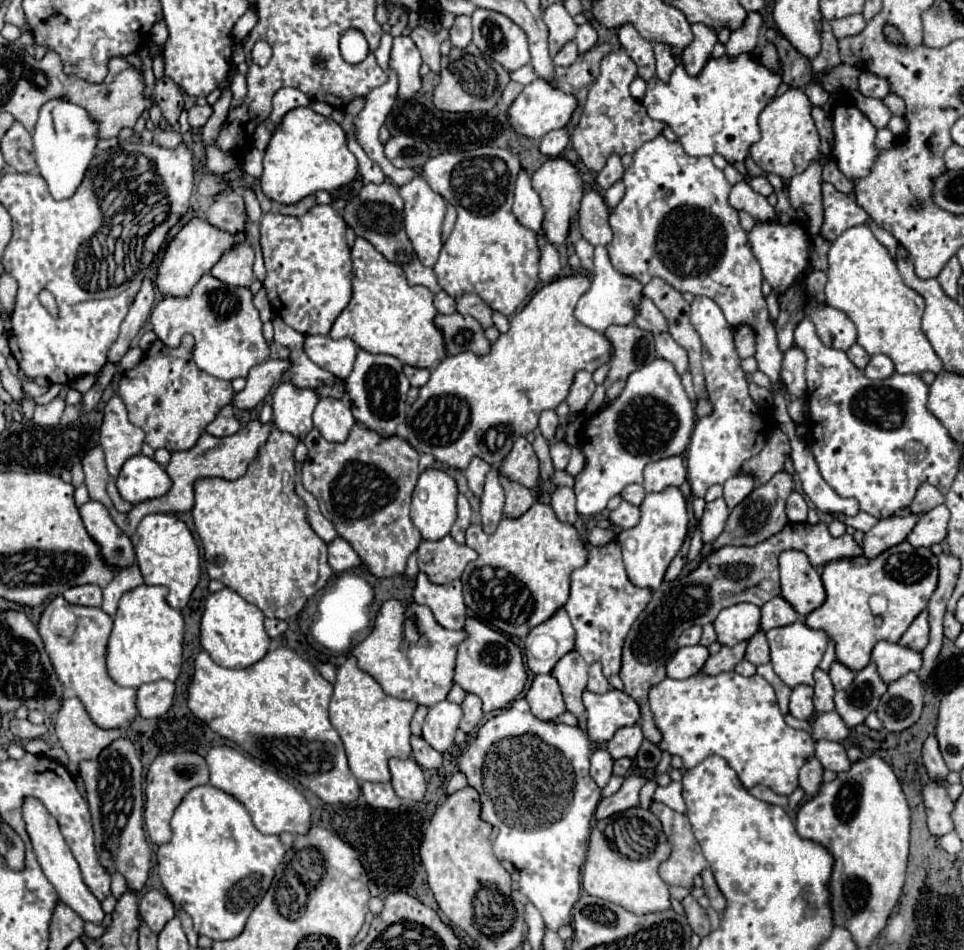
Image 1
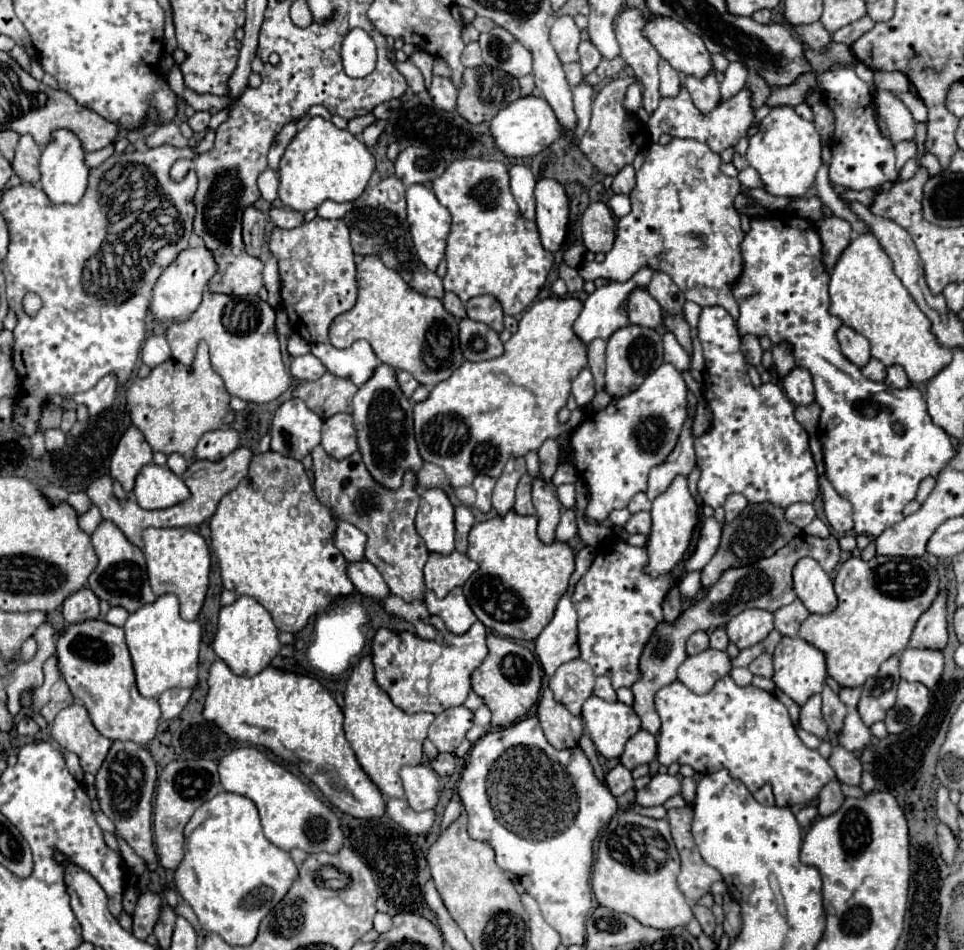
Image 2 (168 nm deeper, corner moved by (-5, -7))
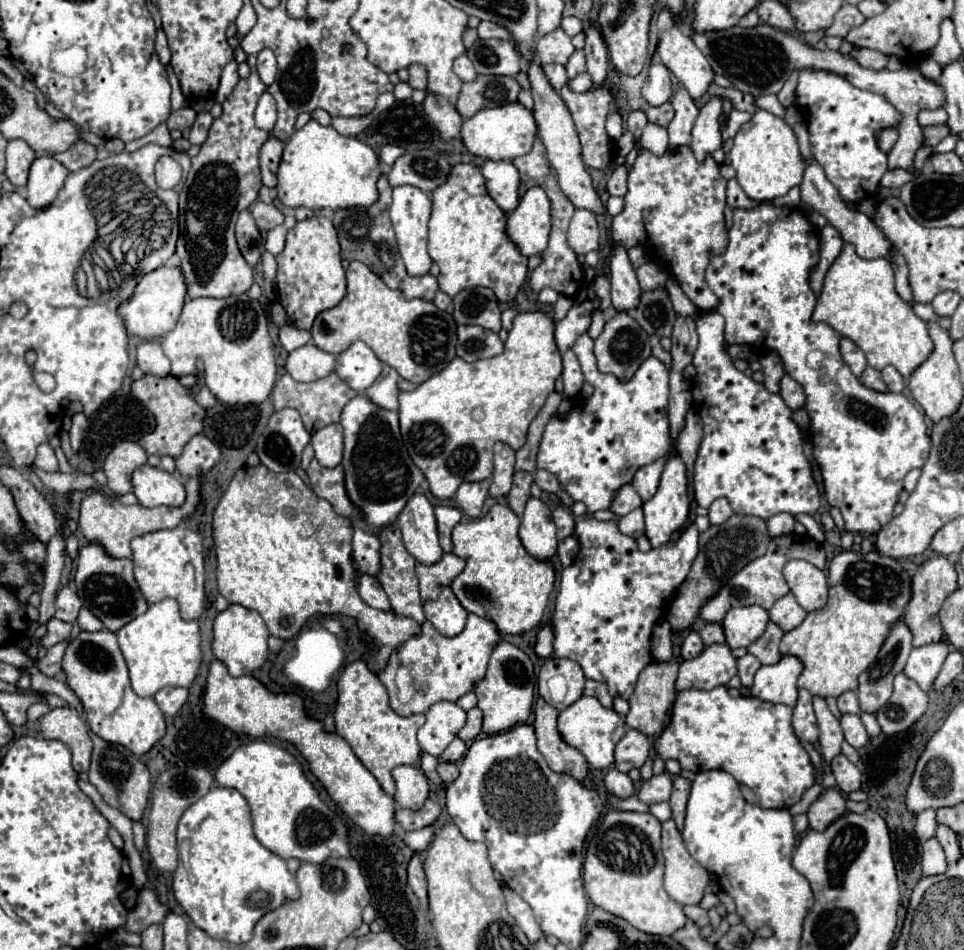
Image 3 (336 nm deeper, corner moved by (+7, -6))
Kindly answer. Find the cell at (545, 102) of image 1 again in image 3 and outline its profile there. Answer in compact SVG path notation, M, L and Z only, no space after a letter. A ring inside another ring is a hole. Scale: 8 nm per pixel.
M515 102L499 108L479 110L473 118L463 122L461 138L467 150L475 156L481 156L487 160L515 160L517 156L531 152L531 146L537 138L537 124L535 124L533 112L525 108L521 102Z

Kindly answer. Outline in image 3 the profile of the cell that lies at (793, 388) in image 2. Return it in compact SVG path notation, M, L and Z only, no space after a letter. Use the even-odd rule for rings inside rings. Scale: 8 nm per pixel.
M787 374L781 378L781 396L783 396L785 404L791 410L799 410L805 404L805 392L803 392L803 388L791 376L787 376Z

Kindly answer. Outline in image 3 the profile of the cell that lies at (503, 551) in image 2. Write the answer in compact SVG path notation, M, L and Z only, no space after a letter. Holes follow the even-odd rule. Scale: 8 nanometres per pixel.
M495 504L483 518L469 520L465 524L461 522L453 528L453 554L457 554L467 562L465 570L451 584L453 594L457 596L457 600L467 612L477 614L485 620L491 620L497 626L499 634L511 634L511 636L529 632L535 626L539 626L555 586L553 564L549 560L537 560L523 548L519 540L519 522L521 520L509 506Z

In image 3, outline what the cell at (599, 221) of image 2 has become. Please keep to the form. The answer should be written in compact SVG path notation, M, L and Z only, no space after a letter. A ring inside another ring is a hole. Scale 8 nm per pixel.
M575 210L567 232L567 242L575 254L587 254L599 248L597 218L591 210Z

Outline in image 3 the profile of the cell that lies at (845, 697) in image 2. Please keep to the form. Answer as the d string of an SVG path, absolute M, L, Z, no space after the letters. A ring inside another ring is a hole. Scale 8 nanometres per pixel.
M849 690L849 692L843 692L839 698L837 698L837 706L843 714L861 714L861 708L859 708L859 700L857 700L857 692L855 690Z

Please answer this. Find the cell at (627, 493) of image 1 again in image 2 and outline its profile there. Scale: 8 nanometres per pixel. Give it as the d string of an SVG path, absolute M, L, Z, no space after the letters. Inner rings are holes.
M637 493L637 495L631 499L631 503L629 503L627 509L629 509L631 513L637 513L637 511L649 511L649 509L651 509L651 501L647 499L645 493Z

